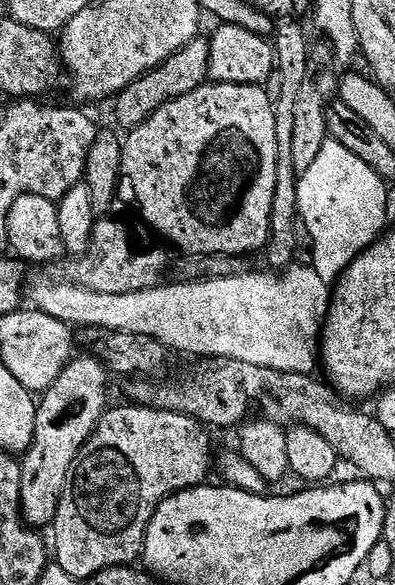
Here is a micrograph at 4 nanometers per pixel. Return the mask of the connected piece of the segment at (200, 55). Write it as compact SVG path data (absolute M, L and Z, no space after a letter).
M196 38L188 42L176 54L172 54L163 64L145 72L136 82L132 82L124 91L113 97L114 116L123 130L138 128L149 116L156 114L160 106L172 102L176 98L184 98L184 94L192 94L200 85L207 83L209 39Z

